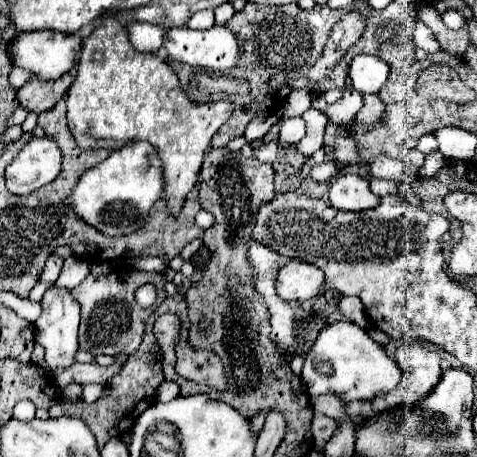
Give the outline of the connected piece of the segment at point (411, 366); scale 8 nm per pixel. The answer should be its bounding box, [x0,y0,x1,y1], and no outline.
[371,344,441,414]

